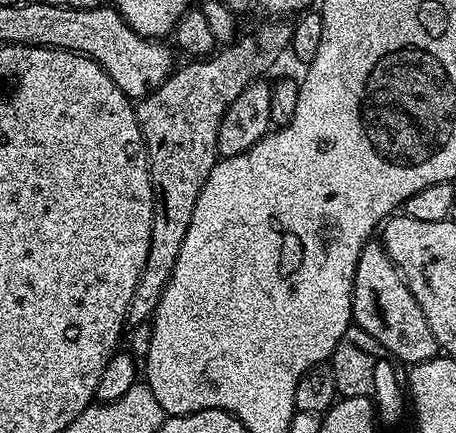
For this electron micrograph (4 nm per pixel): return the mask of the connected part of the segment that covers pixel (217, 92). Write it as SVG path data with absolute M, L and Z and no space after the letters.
M268 19L265 22L253 31L252 41L241 36L234 44L221 48L207 59L192 59L187 62L189 65L181 69L179 66L149 97L135 106L144 148L148 153L156 220L151 229L146 263L127 308L125 320L129 326L150 321L161 301L162 291L178 261L198 195L218 160L218 127L230 103L234 103L234 99L238 99L250 83L267 78L276 60L289 52L293 22L288 19Z

